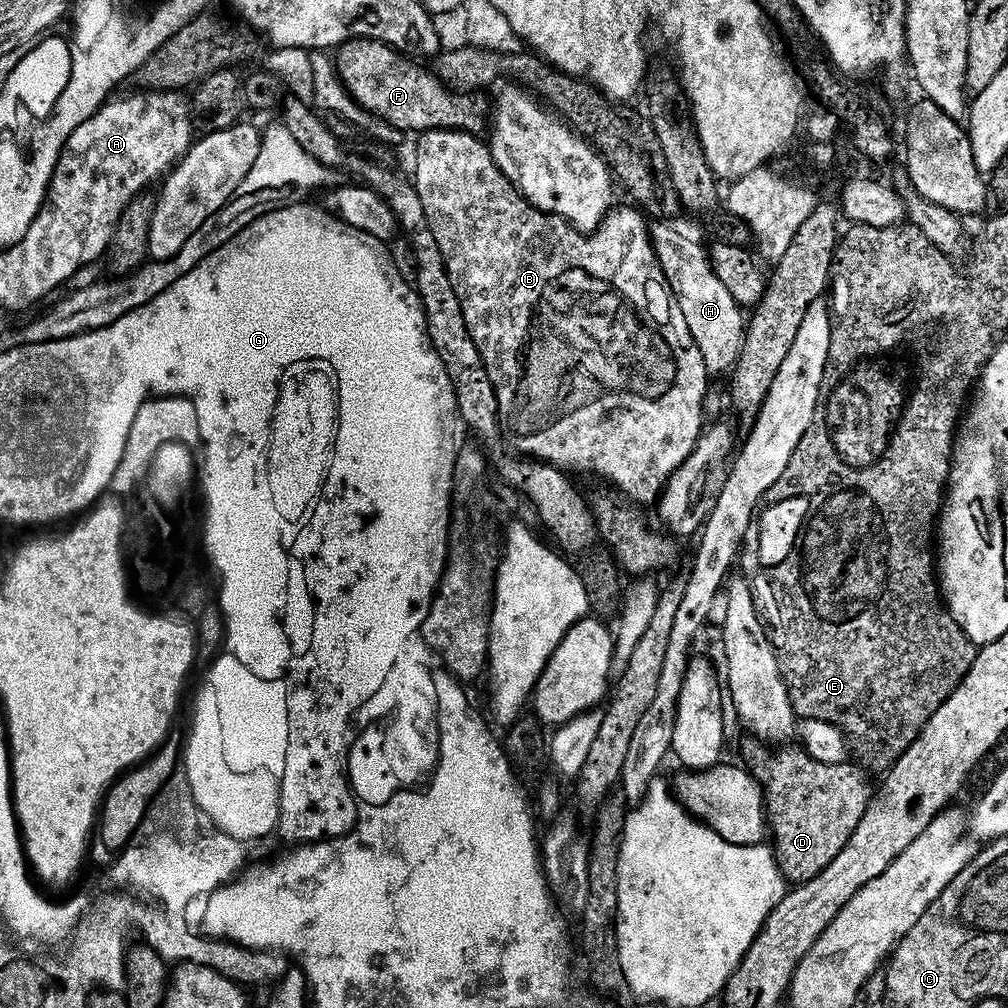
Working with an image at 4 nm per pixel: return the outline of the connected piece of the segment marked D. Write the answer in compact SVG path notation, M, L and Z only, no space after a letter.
M759 739L750 740L744 748L745 754L748 755L746 764L752 775L766 789L770 832L774 840L776 836L774 851L779 861L779 868L784 878L793 885L808 884L812 879L818 878L850 842L851 836L858 830L867 808L871 805L874 786L872 790L872 784L868 781L867 774L863 772L865 769L859 763L856 763L857 765L854 762L823 765L822 762L812 760L804 750L780 752L775 756L770 750L772 748L765 746Z

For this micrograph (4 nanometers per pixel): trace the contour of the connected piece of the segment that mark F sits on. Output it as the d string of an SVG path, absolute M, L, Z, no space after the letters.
M349 40L340 45L334 56L335 68L339 72L340 80L349 94L370 114L385 120L390 126L397 127L409 134L423 134L425 132L469 132L472 136L487 133L490 128L490 104L484 100L476 100L472 94L457 94L440 79L435 71L416 69L409 57L383 44L381 40Z

